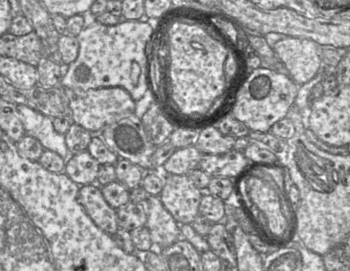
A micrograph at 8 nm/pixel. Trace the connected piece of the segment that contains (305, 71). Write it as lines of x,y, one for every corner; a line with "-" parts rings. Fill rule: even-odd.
268,33
265,38
296,84
310,81
322,69
320,46
316,42
279,33

